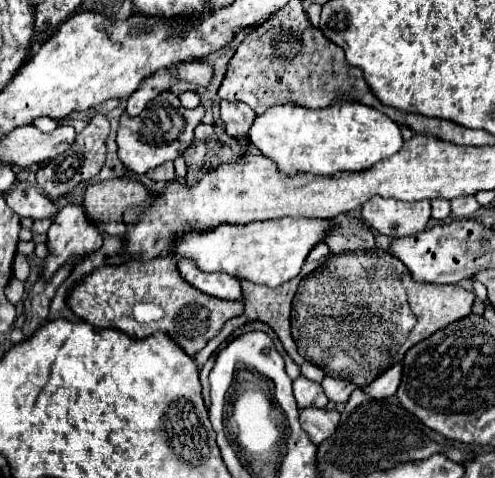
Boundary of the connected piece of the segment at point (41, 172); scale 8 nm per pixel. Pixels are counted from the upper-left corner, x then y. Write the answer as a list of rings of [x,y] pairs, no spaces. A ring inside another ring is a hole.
[[[95,114],[91,118],[91,122],[87,124],[87,128],[77,134],[75,144],[65,152],[65,158],[55,158],[47,164],[43,164],[37,170],[37,184],[43,190],[43,194],[51,200],[57,200],[59,196],[63,196],[67,190],[73,190],[79,182],[87,182],[89,178],[93,178],[95,174],[99,174],[103,162],[105,162],[105,138],[109,134],[109,122],[103,114]]]

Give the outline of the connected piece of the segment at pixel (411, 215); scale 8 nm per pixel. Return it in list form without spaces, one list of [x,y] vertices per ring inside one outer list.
[[[375,196],[363,204],[363,220],[389,238],[413,236],[425,230],[431,218],[429,200],[401,202],[395,198]]]

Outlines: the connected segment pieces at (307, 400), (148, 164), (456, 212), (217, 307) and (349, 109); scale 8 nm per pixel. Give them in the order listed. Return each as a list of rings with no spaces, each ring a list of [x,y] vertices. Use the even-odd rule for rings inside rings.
[[[299,376],[293,382],[293,394],[295,394],[295,400],[297,400],[299,408],[309,408],[309,406],[325,408],[327,402],[329,402],[323,388],[321,388],[321,384],[311,382],[311,380],[303,378],[303,376]]]
[[[161,92],[147,104],[147,108],[137,118],[121,116],[121,126],[117,132],[119,160],[125,164],[127,170],[135,174],[145,174],[145,170],[151,170],[167,160],[175,160],[191,144],[193,130],[201,122],[203,114],[205,110],[183,108],[183,104],[179,104],[179,92]]]
[[[459,196],[451,200],[451,214],[457,218],[469,218],[479,210],[479,202],[473,196]]]
[[[157,256],[149,262],[131,260],[119,266],[101,266],[87,274],[69,294],[69,308],[81,316],[85,322],[99,328],[117,328],[131,338],[147,338],[155,332],[169,334],[179,348],[183,348],[191,358],[221,330],[225,320],[239,316],[243,312],[241,300],[221,300],[199,292],[189,286],[181,276],[171,256]],[[137,302],[155,302],[165,310],[165,316],[157,322],[139,324],[131,310]]]
[[[339,96],[327,108],[311,109],[295,104],[269,108],[263,116],[255,118],[249,140],[265,156],[275,160],[281,172],[313,172],[319,176],[371,168],[375,162],[393,156],[403,146],[401,130],[389,116],[357,100],[353,102],[347,96]]]

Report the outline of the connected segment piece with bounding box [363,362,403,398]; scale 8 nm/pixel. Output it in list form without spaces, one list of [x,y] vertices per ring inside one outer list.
[[[393,364],[387,372],[383,372],[383,376],[379,376],[373,384],[365,386],[363,392],[367,392],[373,398],[389,398],[397,392],[399,384],[401,384],[401,374],[403,374],[403,364]]]

